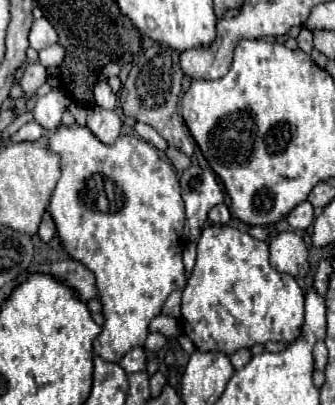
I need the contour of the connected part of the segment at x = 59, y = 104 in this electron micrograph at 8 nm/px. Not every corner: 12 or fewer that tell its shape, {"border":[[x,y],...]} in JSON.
{"border":[[53,89],[35,101],[33,119],[47,131],[61,125],[71,99]]}

